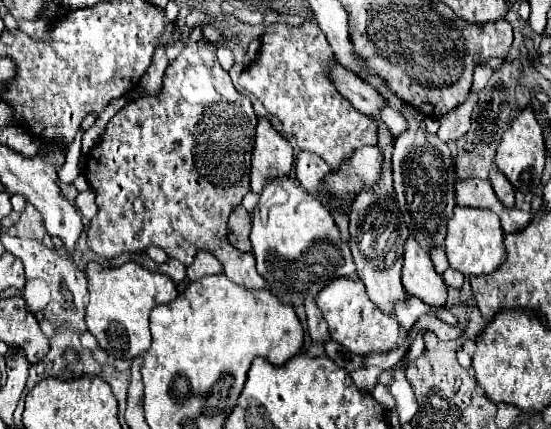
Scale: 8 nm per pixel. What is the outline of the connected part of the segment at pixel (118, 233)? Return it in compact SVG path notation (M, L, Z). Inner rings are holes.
M200 28L190 34L188 46L166 68L162 90L156 96L142 94L130 100L106 126L100 142L86 154L86 180L96 194L98 214L90 222L88 248L102 258L124 252L146 252L150 246L162 248L170 258L190 266L198 252L210 252L224 266L224 274L246 290L266 288L256 272L254 256L234 250L226 234L228 216L250 192L250 164L254 152L258 116L248 96L242 96L226 70L216 60L216 48L204 42Z

